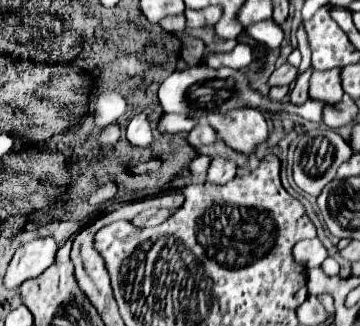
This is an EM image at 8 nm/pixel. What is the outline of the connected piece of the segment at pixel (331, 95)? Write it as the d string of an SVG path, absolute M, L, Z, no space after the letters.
M314 70L310 76L310 90L308 90L312 100L324 102L324 104L336 104L342 96L344 90L340 88L340 70L326 70L318 72Z

